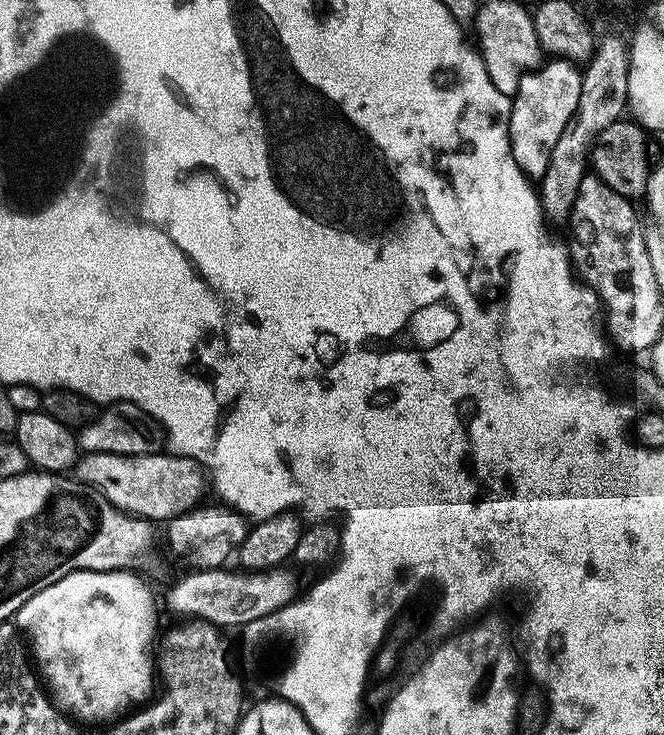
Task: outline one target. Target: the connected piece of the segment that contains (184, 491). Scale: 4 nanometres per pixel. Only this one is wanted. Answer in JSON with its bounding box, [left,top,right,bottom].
[74,452,206,522]

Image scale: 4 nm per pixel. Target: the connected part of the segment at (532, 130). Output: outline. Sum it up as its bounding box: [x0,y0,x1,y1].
[510,58,582,182]

